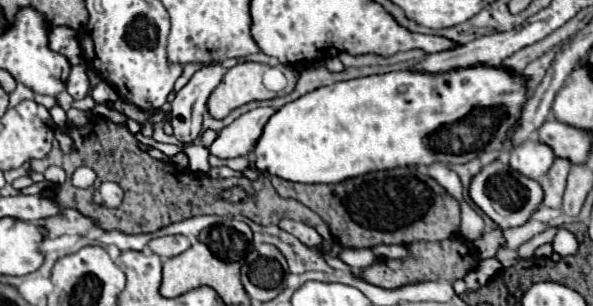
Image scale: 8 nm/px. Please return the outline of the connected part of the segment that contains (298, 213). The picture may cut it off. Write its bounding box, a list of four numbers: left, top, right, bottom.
[31,117,333,251]

